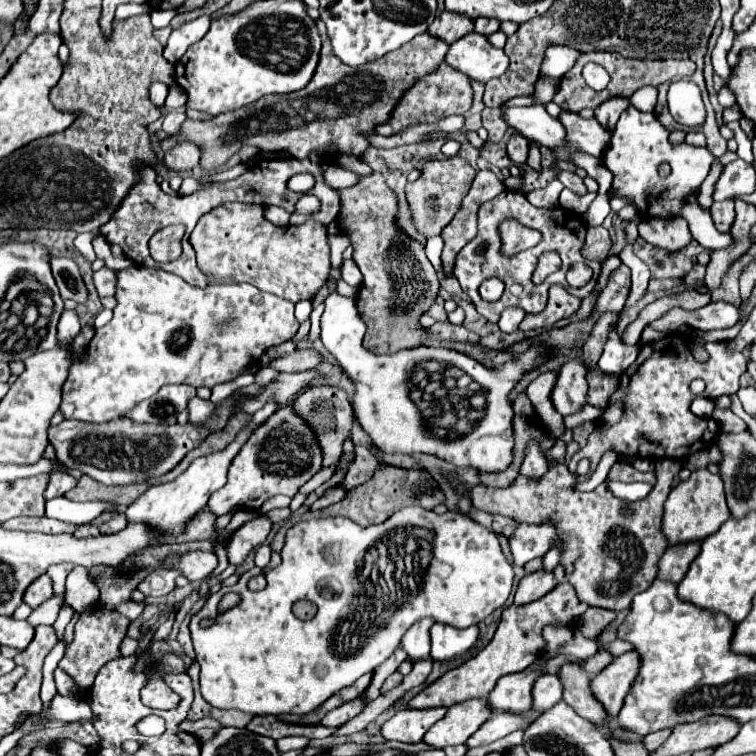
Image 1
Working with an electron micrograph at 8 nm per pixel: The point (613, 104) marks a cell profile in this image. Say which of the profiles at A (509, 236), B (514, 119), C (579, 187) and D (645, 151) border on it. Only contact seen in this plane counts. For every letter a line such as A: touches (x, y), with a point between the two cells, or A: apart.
A: apart
B: apart
C: apart
D: touches (619, 116)

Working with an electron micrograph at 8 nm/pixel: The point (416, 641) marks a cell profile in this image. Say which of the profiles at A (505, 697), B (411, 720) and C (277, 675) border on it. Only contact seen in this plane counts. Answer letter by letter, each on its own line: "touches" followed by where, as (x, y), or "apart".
A: apart
B: apart
C: touches (413, 624)

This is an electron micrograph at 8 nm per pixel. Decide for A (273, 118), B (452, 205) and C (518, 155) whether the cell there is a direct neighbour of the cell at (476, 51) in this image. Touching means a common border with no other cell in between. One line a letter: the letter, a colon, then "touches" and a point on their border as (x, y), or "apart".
A: touches (446, 53)
B: apart
C: apart

